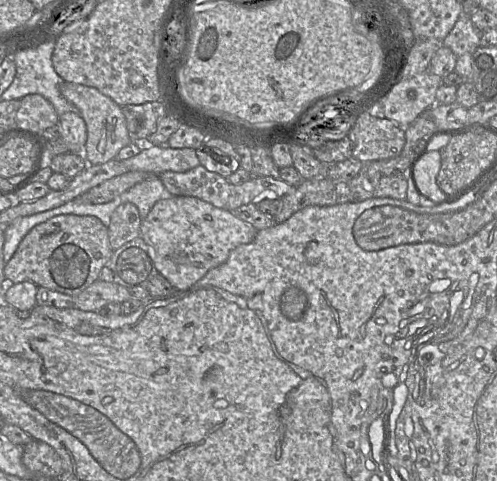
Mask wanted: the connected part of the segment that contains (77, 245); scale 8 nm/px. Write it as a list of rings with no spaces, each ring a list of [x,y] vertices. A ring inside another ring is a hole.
[[[57,215],[33,227],[20,242],[4,267],[6,285],[31,281],[38,287],[75,297],[99,278],[113,252],[108,227],[96,216]]]

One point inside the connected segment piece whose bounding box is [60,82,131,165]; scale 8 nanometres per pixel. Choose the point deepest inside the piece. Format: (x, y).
(107, 134)

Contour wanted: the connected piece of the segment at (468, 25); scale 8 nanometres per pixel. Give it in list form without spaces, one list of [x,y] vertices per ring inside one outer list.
[[[461,9],[461,16],[442,45],[450,48],[457,56],[475,52],[480,46],[480,31],[472,23],[471,15],[463,14]]]

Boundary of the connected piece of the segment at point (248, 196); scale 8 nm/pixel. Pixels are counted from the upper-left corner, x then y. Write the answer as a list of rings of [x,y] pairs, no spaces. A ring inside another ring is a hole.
[[[202,165],[188,170],[183,173],[166,171],[159,175],[165,188],[173,196],[191,196],[201,199],[212,204],[215,207],[234,211],[242,205],[249,203],[256,203],[266,197],[282,198],[283,196],[293,192],[295,187],[281,180],[272,177],[254,177],[252,176],[248,181],[239,184],[231,184],[227,178],[221,175],[208,171]]]

